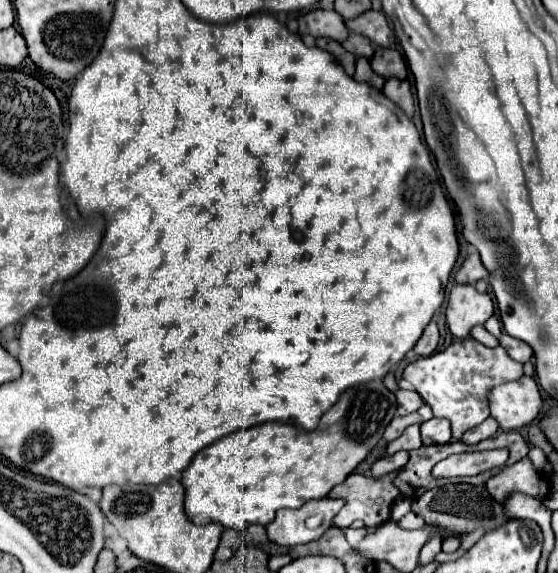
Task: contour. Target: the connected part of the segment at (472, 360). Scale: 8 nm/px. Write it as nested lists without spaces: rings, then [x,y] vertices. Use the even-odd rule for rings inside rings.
[[[473,338],[453,342],[445,350],[419,358],[403,370],[403,378],[415,386],[421,398],[431,406],[435,418],[447,418],[451,422],[455,442],[461,440],[467,430],[489,418],[489,392],[497,384],[519,380],[521,376],[523,364],[511,360],[501,346],[487,348]]]

